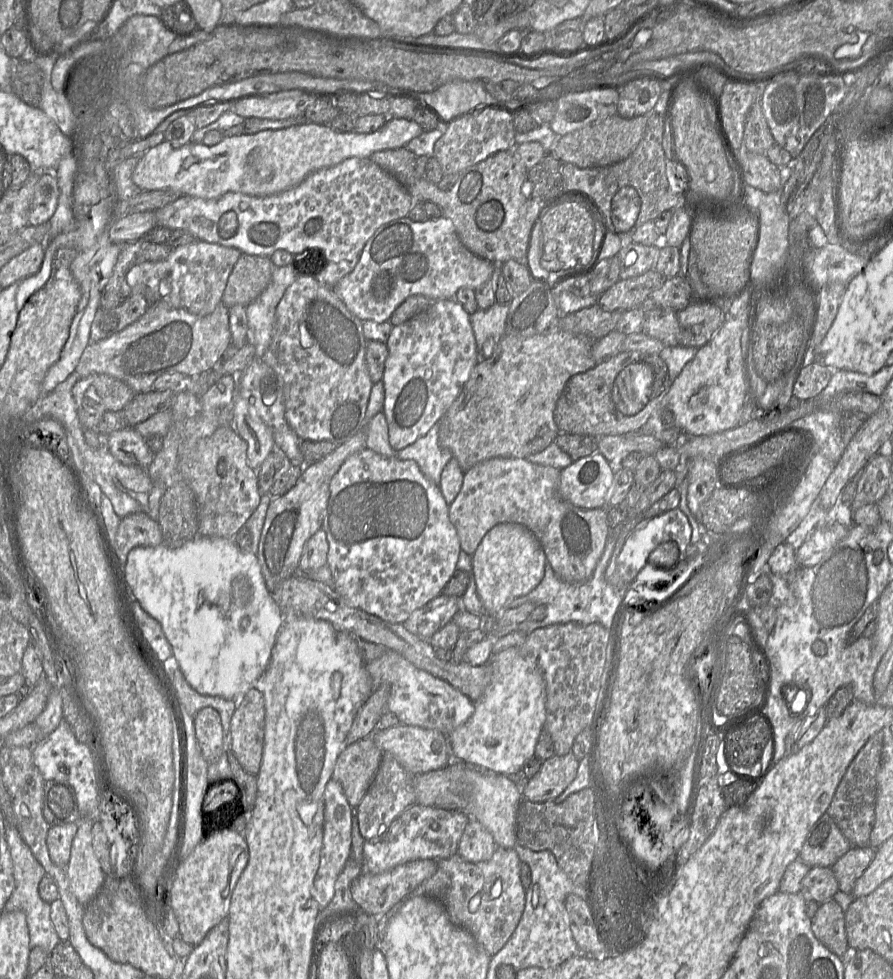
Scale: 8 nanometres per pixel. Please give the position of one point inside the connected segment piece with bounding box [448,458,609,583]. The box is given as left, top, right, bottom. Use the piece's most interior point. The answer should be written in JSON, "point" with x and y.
{"point":[500,490]}

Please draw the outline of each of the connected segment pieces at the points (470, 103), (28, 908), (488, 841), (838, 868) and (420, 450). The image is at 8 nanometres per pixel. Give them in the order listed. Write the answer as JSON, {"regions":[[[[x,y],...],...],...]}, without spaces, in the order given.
{"regions":[[[[453,80],[432,92],[408,93],[422,106],[431,109],[446,125],[453,119],[486,106],[497,106],[497,100],[478,83]]],[[[6,820],[5,839],[11,856],[15,887],[11,896],[6,901],[2,912],[22,911],[26,915],[30,949],[40,947],[50,957],[52,950],[59,943],[60,939],[50,918],[50,904],[40,897],[38,891],[39,883],[43,876],[46,875],[45,869],[35,859],[15,825],[7,824]]],[[[470,818],[459,841],[458,854],[472,863],[484,862],[492,858],[497,847],[493,835]]],[[[851,847],[831,867],[838,881],[839,890],[852,893],[856,881],[863,875],[875,857],[876,848]]],[[[438,423],[413,444],[398,451],[397,457],[415,461],[422,473],[439,487],[441,473],[453,455],[439,443]]]]}

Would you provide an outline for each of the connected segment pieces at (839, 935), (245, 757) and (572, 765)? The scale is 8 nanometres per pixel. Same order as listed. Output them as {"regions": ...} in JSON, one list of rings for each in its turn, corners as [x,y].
{"regions":[[[[833,899],[823,902],[811,919],[812,931],[831,952],[843,957],[850,948],[845,926],[845,911]]],[[[252,687],[237,699],[230,722],[231,751],[245,771],[257,775],[265,735],[264,696]]],[[[572,751],[543,761],[540,770],[521,785],[524,799],[532,802],[551,801],[575,779],[579,760]]]]}

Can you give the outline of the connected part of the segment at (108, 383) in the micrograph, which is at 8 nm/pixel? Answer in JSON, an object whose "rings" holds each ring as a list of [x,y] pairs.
{"rings":[[[106,374],[80,378],[72,393],[80,424],[88,429],[96,429],[105,412],[123,411],[135,396],[128,385]]]}

